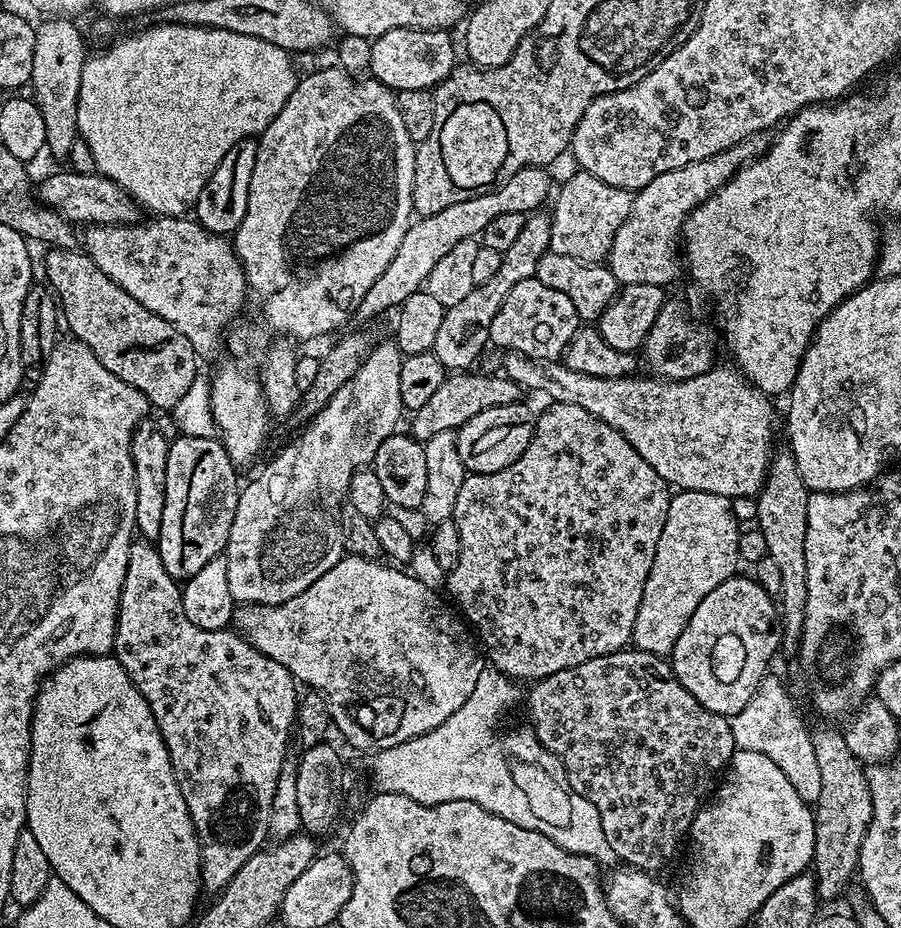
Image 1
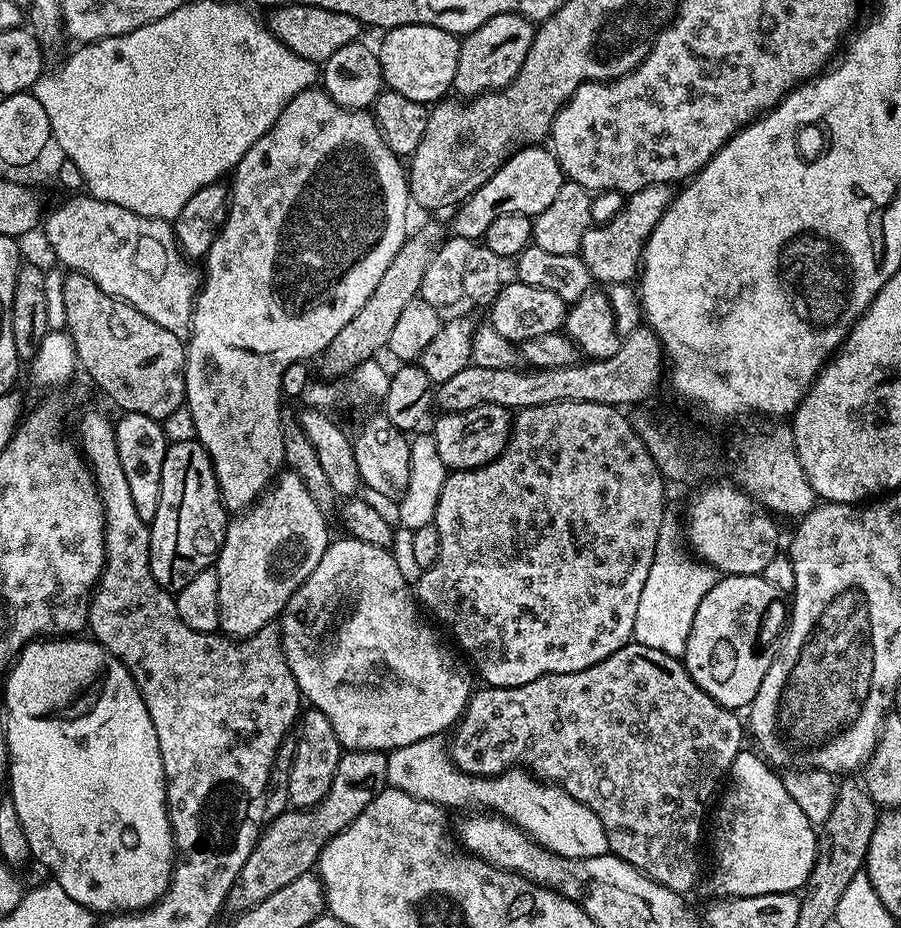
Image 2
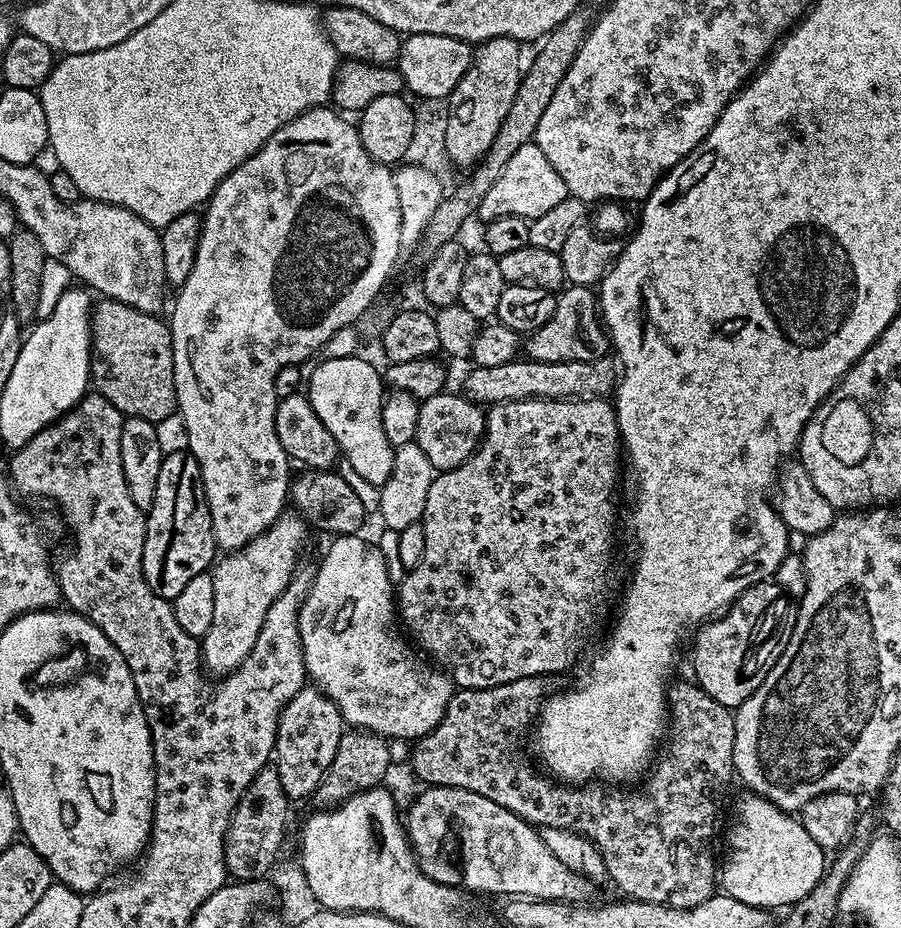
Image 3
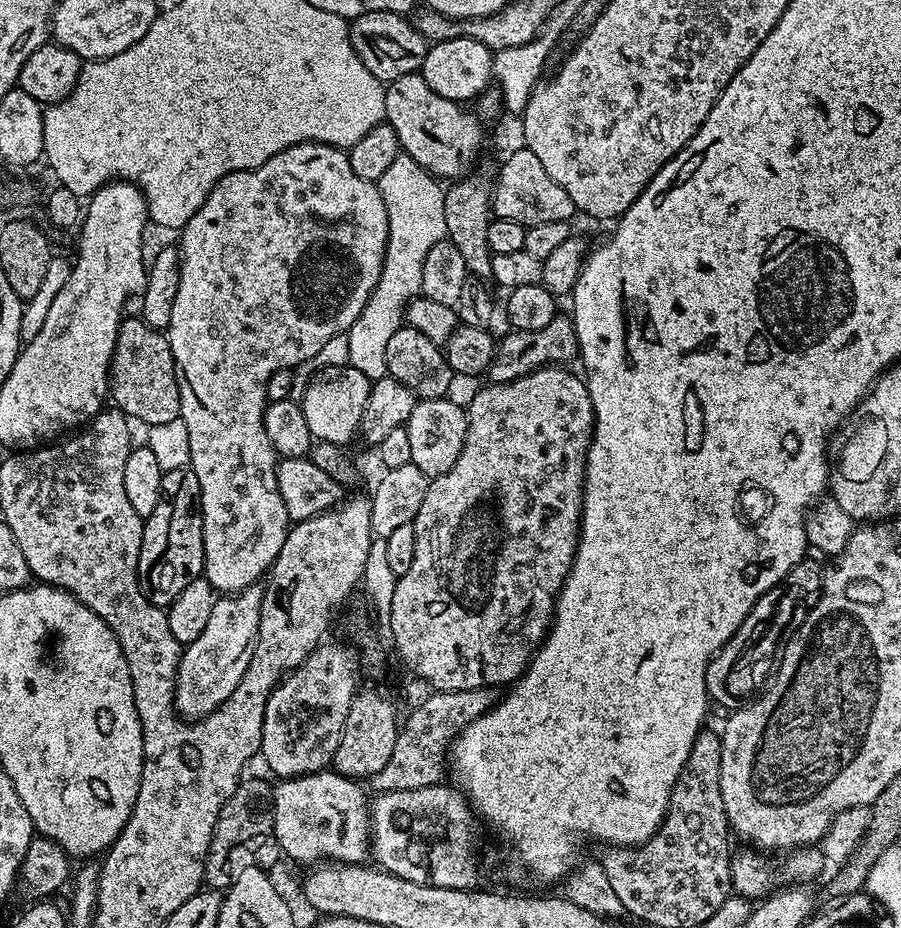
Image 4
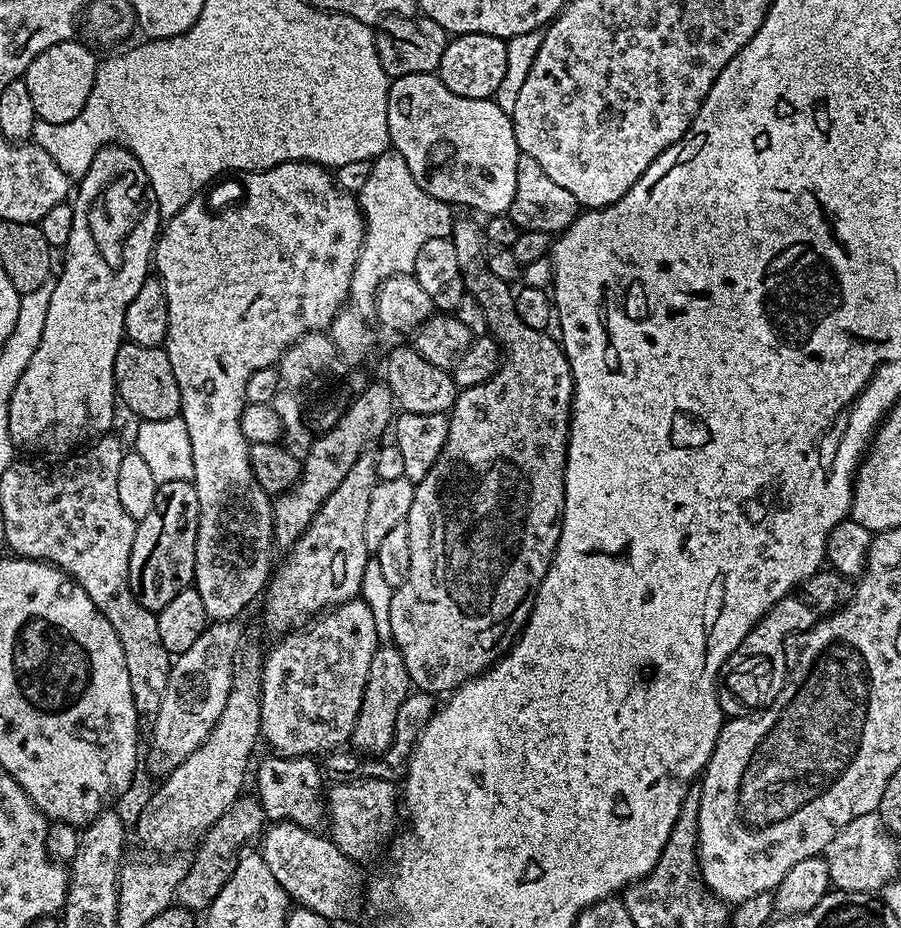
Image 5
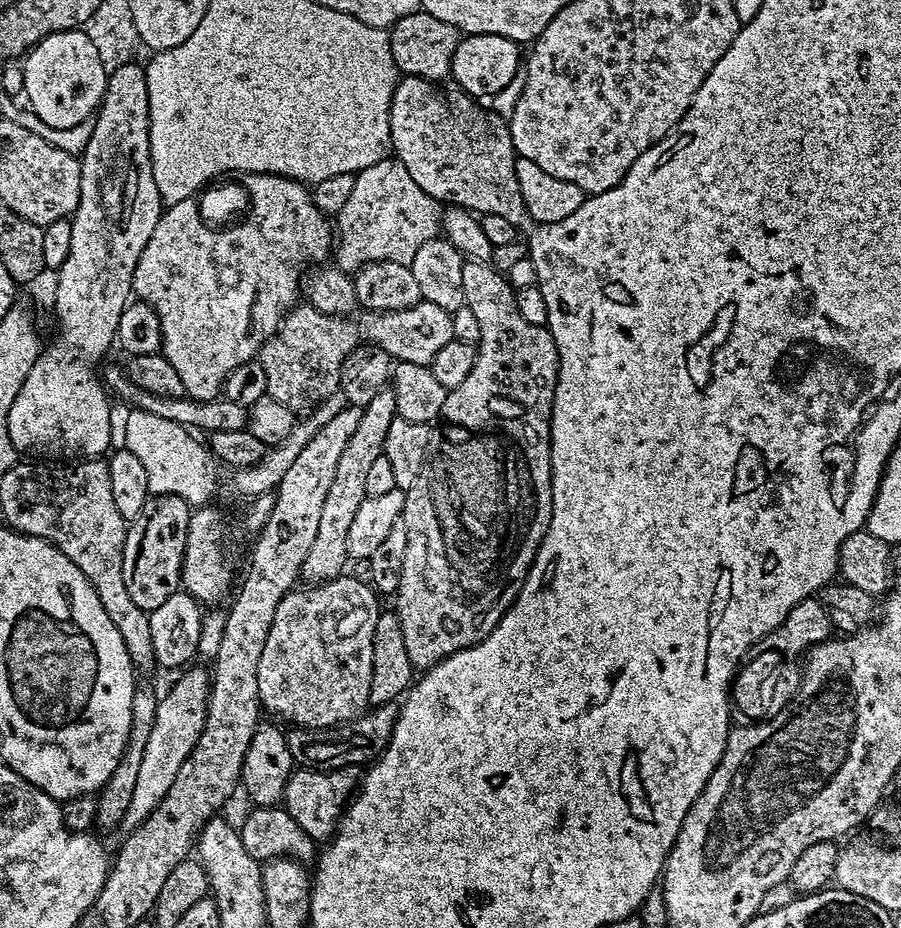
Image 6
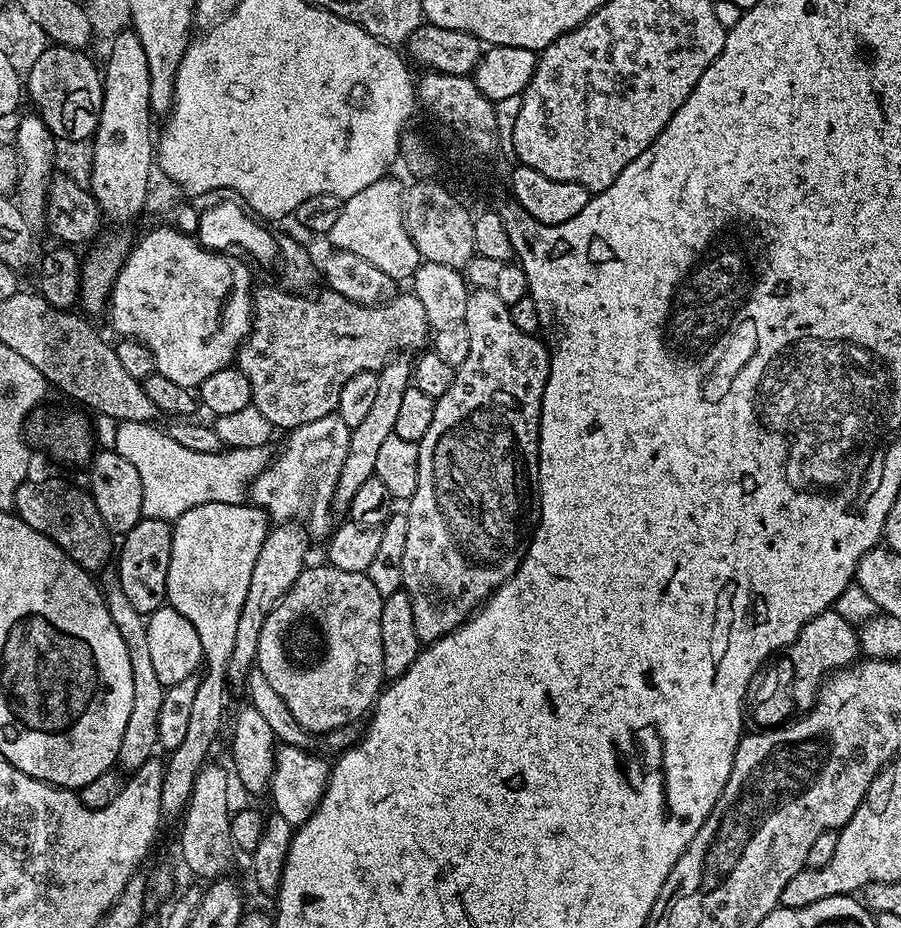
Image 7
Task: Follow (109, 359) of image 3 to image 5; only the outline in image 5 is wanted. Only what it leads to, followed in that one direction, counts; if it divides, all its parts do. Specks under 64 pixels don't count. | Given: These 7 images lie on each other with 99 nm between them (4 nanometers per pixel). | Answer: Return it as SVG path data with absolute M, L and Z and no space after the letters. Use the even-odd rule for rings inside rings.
M131 342L121 344L118 358L114 358L114 378L116 379L116 395L119 403L126 406L129 413L139 416L141 420L157 420L158 418L174 418L180 415L180 391L178 378L174 378L174 366L170 366L170 358L163 347L151 348Z

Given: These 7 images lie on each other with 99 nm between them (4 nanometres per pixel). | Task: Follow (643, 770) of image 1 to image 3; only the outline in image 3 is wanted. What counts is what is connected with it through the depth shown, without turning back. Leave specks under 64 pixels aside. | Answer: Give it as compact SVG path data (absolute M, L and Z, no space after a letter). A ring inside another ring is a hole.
M531 676L530 678L518 678L514 682L506 682L502 686L490 686L489 688L461 688L459 690L453 691L452 697L450 698L450 702L446 706L446 714L442 718L442 722L438 722L438 726L434 726L434 730L430 730L426 735L421 736L419 740L415 741L411 745L412 748L412 772L417 776L420 780L425 780L423 783L428 786L446 786L447 788L461 788L462 790L474 790L474 794L482 794L482 798L490 798L490 802L498 802L498 806L506 806L506 810L510 810L514 814L518 814L522 817L523 820L528 821L529 824L533 826L541 826L544 828L567 828L569 832L579 832L581 836L585 836L588 840L592 840L596 843L596 849L600 851L602 854L602 862L604 863L604 870L607 876L607 879L612 879L614 883L617 884L618 887L621 888L623 895L627 897L629 900L641 900L642 902L650 902L651 904L669 904L670 906L674 906L675 908L693 908L694 906L698 906L702 902L706 902L710 899L711 896L717 891L718 888L718 856L715 856L712 853L712 839L716 836L716 815L720 812L720 803L724 800L724 791L728 788L728 783L731 780L734 780L734 769L732 766L732 755L734 754L734 726L736 725L736 717L734 715L733 709L727 708L726 706L722 706L719 702L717 702L714 698L710 698L710 694L706 694L706 690L702 690L699 684L693 682L691 679L688 680L680 680L676 685L673 683L671 687L667 689L666 699L668 702L668 714L670 717L670 727L666 732L666 743L663 745L662 751L659 753L658 759L653 763L650 771L647 773L644 785L641 786L637 792L626 792L630 790L625 790L620 786L605 786L600 782L592 782L587 786L569 786L564 782L557 782L555 779L549 778L547 775L539 776L538 773L532 772L532 768L528 764L523 764L522 761L516 757L516 736L520 736L524 731L531 729L533 727L534 721L539 717L541 707L549 695L550 689L548 689L548 680L543 676Z

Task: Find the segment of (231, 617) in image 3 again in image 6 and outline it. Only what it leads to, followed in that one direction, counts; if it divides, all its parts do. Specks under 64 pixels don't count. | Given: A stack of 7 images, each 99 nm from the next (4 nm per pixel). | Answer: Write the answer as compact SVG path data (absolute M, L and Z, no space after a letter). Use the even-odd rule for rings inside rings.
M189 667L180 674L185 676L178 677L172 689L159 697L154 730L150 730L150 738L146 742L146 754L138 769L138 783L134 785L134 795L130 798L130 810L126 810L124 815L125 829L138 827L156 809L158 802L166 798L170 786L174 786L174 778L178 778L178 770L182 770L182 762L186 762L202 734L208 717L208 700L212 697L212 681L207 667L196 667Z

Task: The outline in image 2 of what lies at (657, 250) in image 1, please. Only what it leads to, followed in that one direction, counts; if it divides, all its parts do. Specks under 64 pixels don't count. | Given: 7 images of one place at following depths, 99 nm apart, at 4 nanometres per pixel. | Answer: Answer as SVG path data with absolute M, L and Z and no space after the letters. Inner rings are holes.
M651 184L642 190L631 193L624 204L624 209L613 220L605 224L589 226L580 239L579 257L584 261L591 279L601 285L620 283L628 284L634 273L639 271L642 263L644 244L648 235L654 230L658 218L662 216L674 195L673 189L667 184ZM621 252L621 256L620 256ZM621 268L621 272L620 272ZM632 276L632 279L630 279Z

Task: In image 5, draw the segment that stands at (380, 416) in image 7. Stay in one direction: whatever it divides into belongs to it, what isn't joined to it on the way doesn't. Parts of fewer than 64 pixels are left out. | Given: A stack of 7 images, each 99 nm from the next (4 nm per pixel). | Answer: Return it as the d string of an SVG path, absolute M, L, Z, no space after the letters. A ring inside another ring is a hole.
M369 450L350 466L350 474L346 474L338 490L322 502L312 525L287 549L285 556L288 557L281 564L279 561L262 596L264 624L270 631L275 634L291 632L321 612L361 595L363 571L370 559L364 527L376 482L376 453Z

